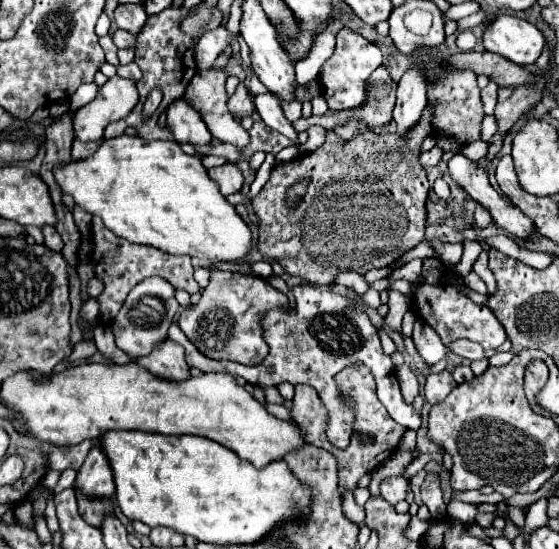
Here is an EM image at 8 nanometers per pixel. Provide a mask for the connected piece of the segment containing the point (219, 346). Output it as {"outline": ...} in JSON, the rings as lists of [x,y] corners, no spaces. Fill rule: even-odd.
{"outline":[[[214,268],[210,272],[210,284],[204,288],[200,302],[192,310],[182,312],[178,324],[188,340],[208,358],[234,360],[240,364],[260,364],[268,354],[262,318],[276,306],[286,308],[288,298],[278,292],[266,278],[250,274],[246,276],[240,272],[222,272]]]}

